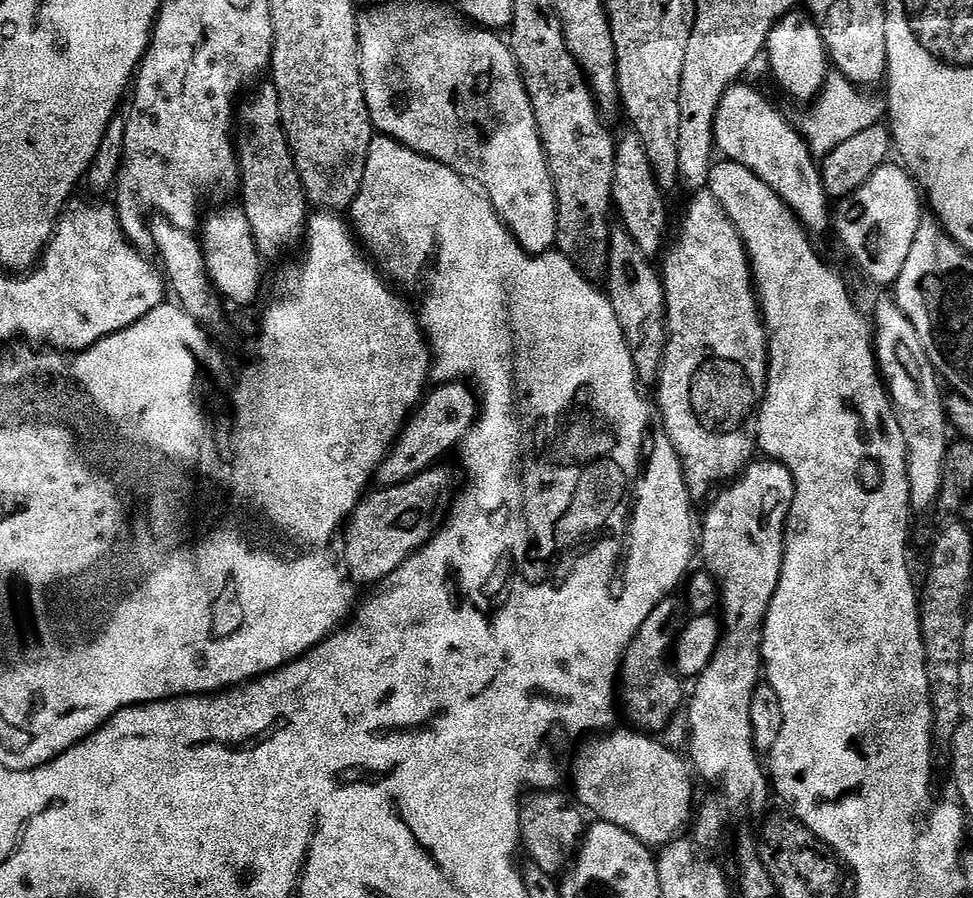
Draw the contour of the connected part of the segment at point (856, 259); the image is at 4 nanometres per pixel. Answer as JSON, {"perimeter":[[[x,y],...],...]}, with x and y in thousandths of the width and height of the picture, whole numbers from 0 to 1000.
{"perimeter":[[[896,209],[879,214],[862,224],[863,233],[857,236],[857,258],[863,262],[869,280],[876,290],[900,316],[920,317],[927,305],[927,296],[931,296],[931,283],[935,283],[935,274],[939,274],[939,261],[943,261],[943,252],[948,242],[948,218],[945,213],[912,214],[909,209]]]}

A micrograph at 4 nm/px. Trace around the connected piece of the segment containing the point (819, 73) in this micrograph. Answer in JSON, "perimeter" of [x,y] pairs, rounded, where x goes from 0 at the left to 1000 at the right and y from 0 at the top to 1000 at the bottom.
{"perimeter":[[[822,11],[811,13],[793,30],[793,36],[789,39],[787,67],[788,62],[799,91],[818,111],[834,112],[847,97],[853,80],[853,68],[845,38],[836,27],[835,19]]]}

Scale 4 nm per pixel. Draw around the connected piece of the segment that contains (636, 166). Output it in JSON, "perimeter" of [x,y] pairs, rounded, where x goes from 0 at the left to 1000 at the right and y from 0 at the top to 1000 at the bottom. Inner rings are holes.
{"perimeter":[[[649,145],[642,147],[641,153],[633,156],[629,204],[631,236],[634,242],[637,239],[636,248],[647,261],[647,265],[652,265],[656,278],[660,278],[660,283],[667,287],[674,287],[674,284],[675,286],[679,284],[683,275],[682,262],[687,258],[687,232],[682,228],[684,214],[676,207],[672,189],[668,189],[668,176],[664,176],[664,167],[660,167],[656,149]],[[678,275],[680,275],[679,281]]]}

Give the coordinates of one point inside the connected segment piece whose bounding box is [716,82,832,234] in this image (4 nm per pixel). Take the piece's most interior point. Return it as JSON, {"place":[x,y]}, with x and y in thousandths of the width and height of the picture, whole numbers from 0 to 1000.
{"place":[771,146]}

